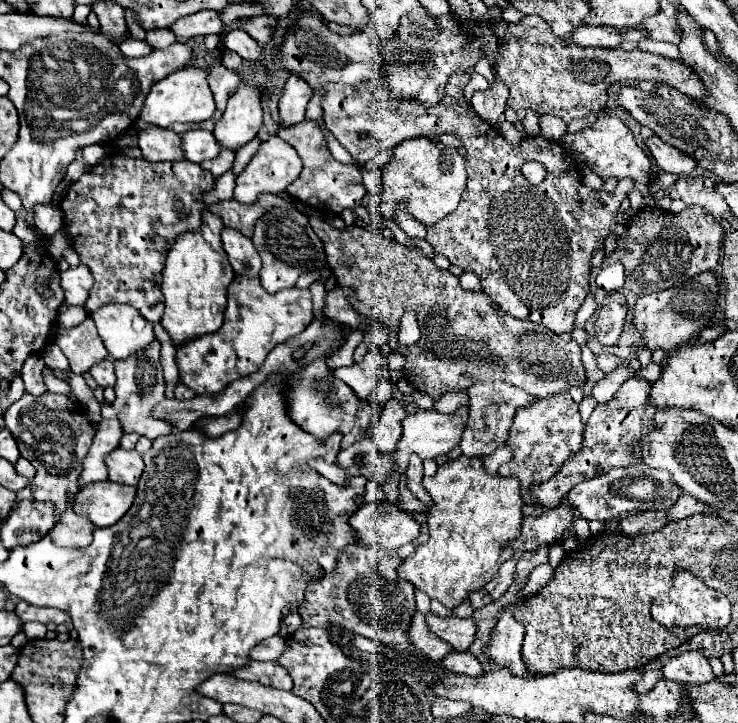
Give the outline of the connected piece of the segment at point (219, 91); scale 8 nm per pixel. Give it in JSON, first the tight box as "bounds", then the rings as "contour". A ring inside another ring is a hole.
{"bounds":[207,64,241,112],"contour":[[[215,64],[209,70],[207,82],[209,82],[211,90],[213,90],[213,98],[215,98],[217,110],[223,112],[225,110],[225,102],[235,92],[235,88],[241,84],[241,76],[235,74],[235,72],[229,72],[227,68],[221,68],[221,64]]]}

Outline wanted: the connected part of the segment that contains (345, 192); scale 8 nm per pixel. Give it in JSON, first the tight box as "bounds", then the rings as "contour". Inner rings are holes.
{"bounds":[279,118,367,214],"contour":[[[305,118],[303,122],[291,128],[283,128],[279,132],[279,138],[291,144],[297,150],[299,158],[303,160],[303,170],[299,178],[287,186],[287,194],[293,200],[299,200],[319,212],[333,212],[333,214],[341,214],[345,208],[353,208],[363,202],[363,198],[367,196],[367,186],[363,182],[361,168],[355,164],[341,164],[333,158],[331,150],[327,148],[323,126]]]}

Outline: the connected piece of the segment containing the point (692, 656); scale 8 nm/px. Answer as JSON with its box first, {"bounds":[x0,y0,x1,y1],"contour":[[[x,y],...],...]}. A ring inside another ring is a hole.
{"bounds":[663,652,715,684],"contour":[[[685,652],[677,658],[671,658],[663,666],[663,674],[669,680],[687,684],[707,684],[709,680],[715,678],[707,658],[703,658],[699,652]]]}

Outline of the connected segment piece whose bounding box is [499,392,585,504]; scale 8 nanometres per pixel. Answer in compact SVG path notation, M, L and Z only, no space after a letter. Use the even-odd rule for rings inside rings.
M569 392L541 398L535 404L531 404L529 408L521 408L513 418L513 426L511 426L509 440L507 440L507 444L513 446L515 456L509 464L503 466L503 472L499 472L499 474L517 476L521 482L523 500L529 504L527 488L533 484L547 482L549 478L553 478L559 472L559 468L565 464L565 460L569 460L581 448L583 430L585 430L585 424L581 422L577 404L569 396Z

